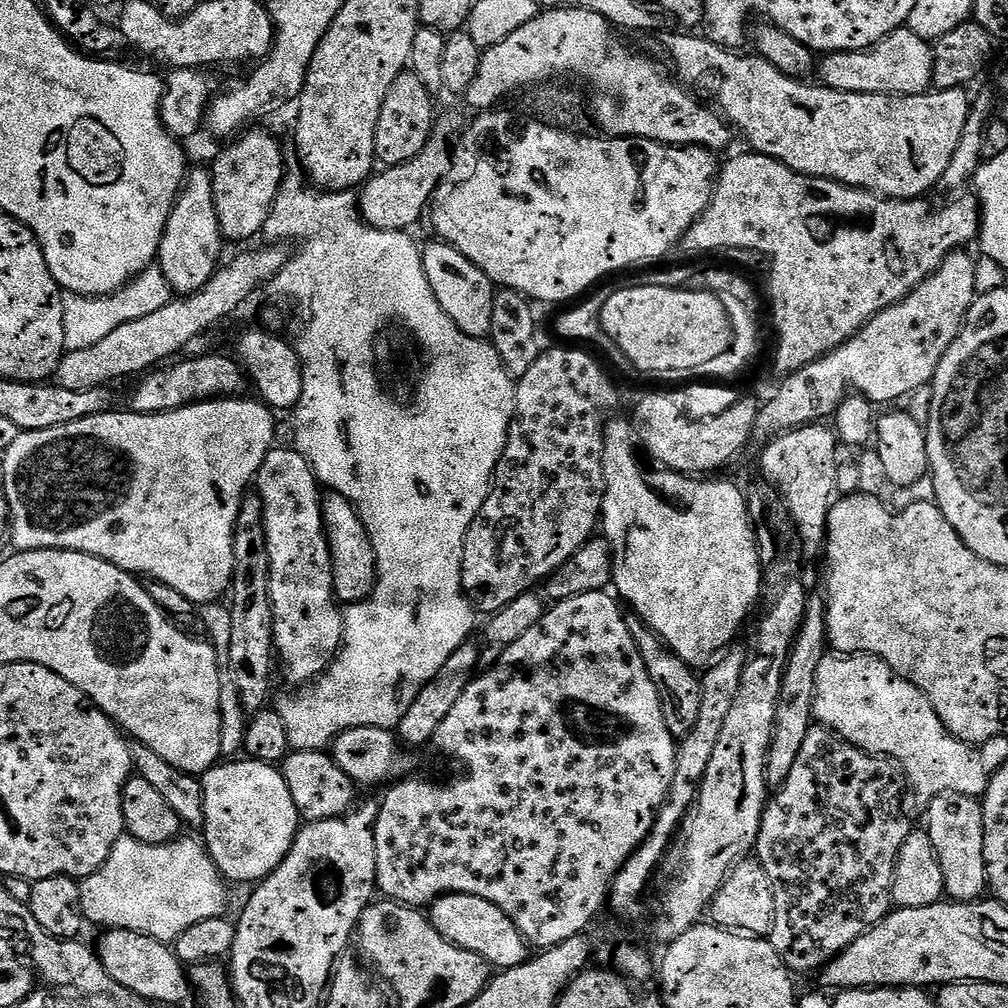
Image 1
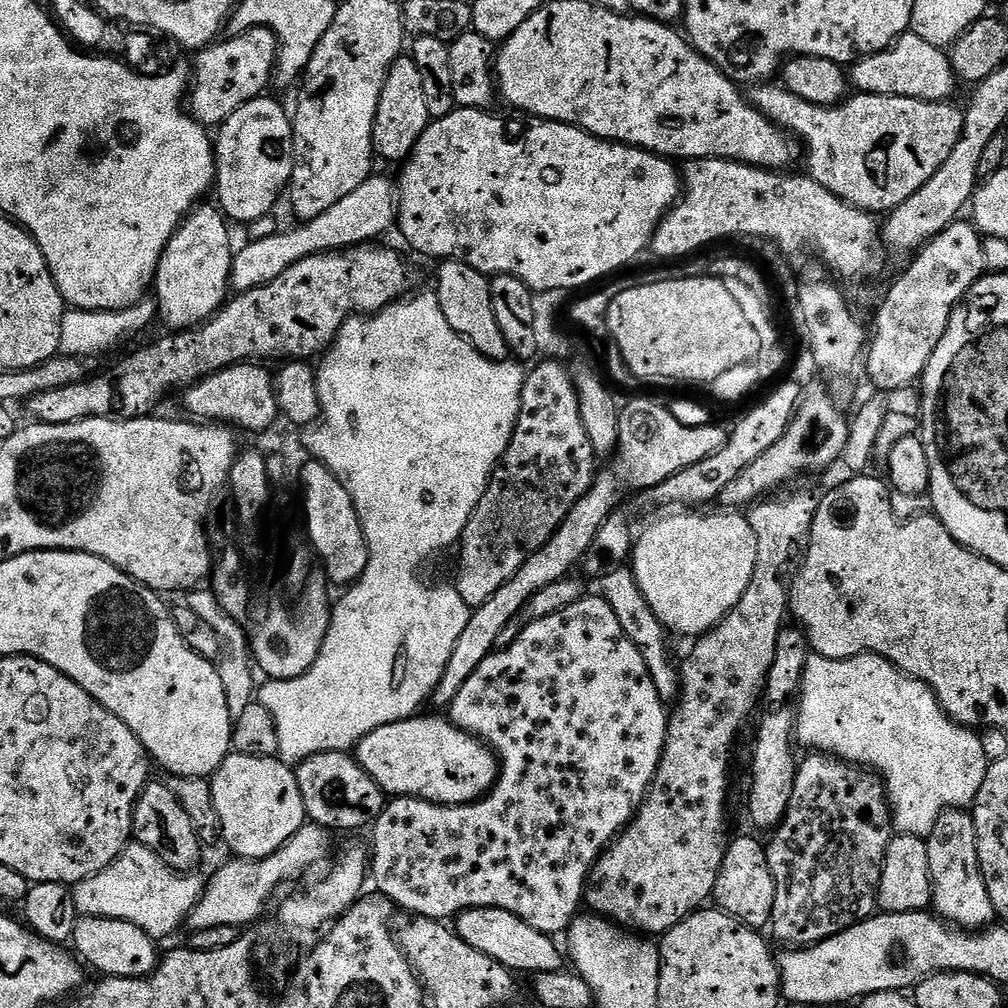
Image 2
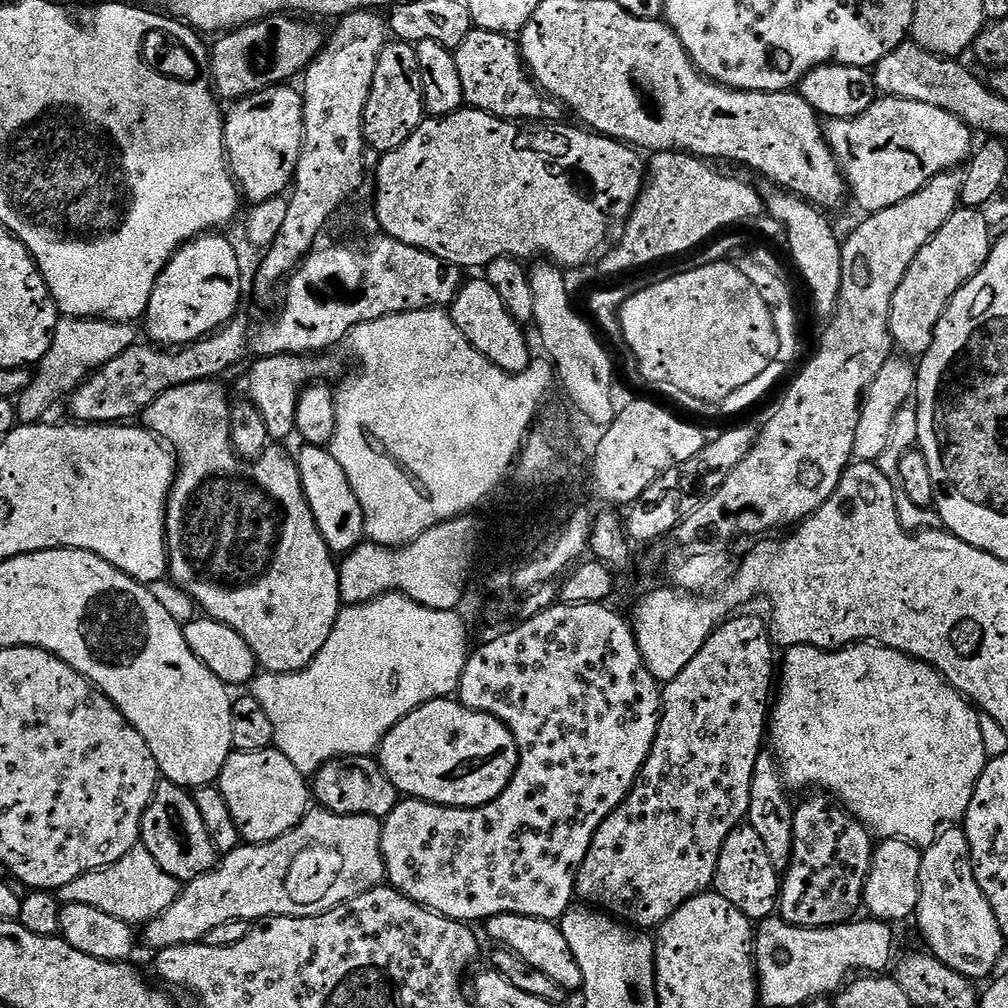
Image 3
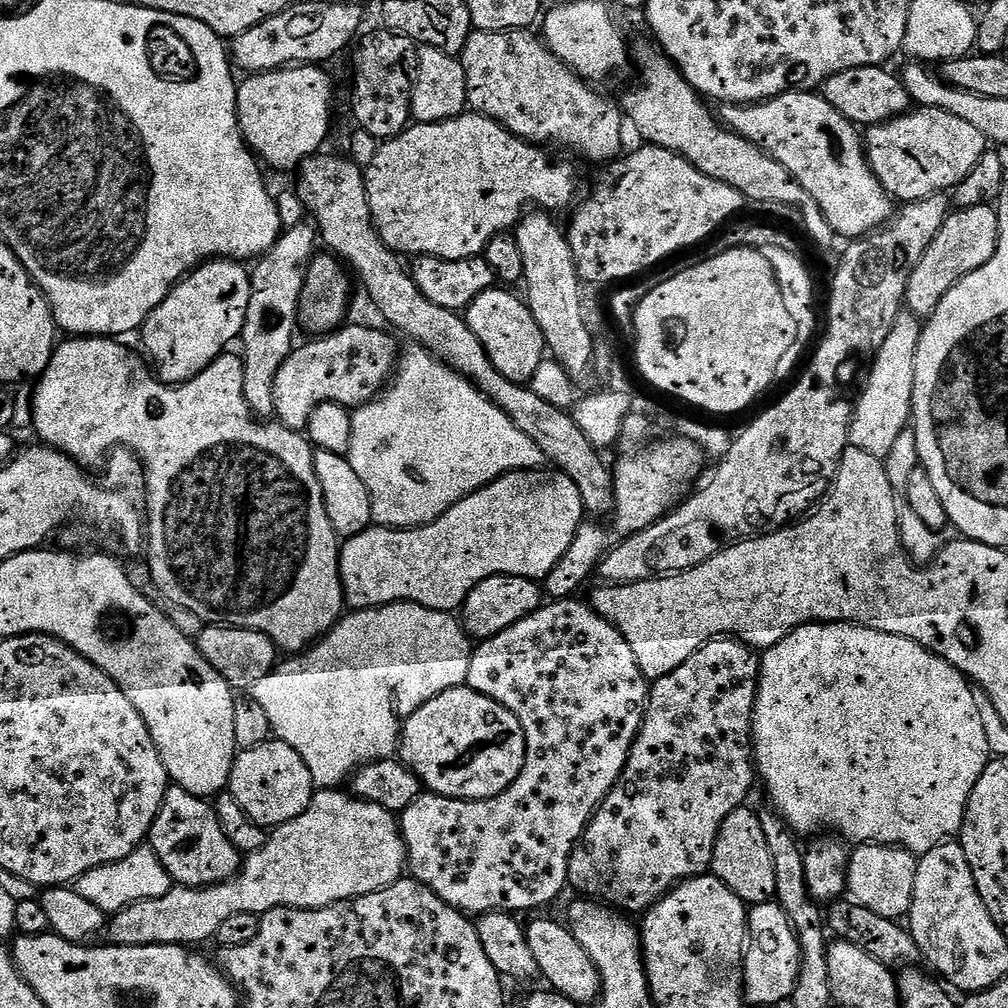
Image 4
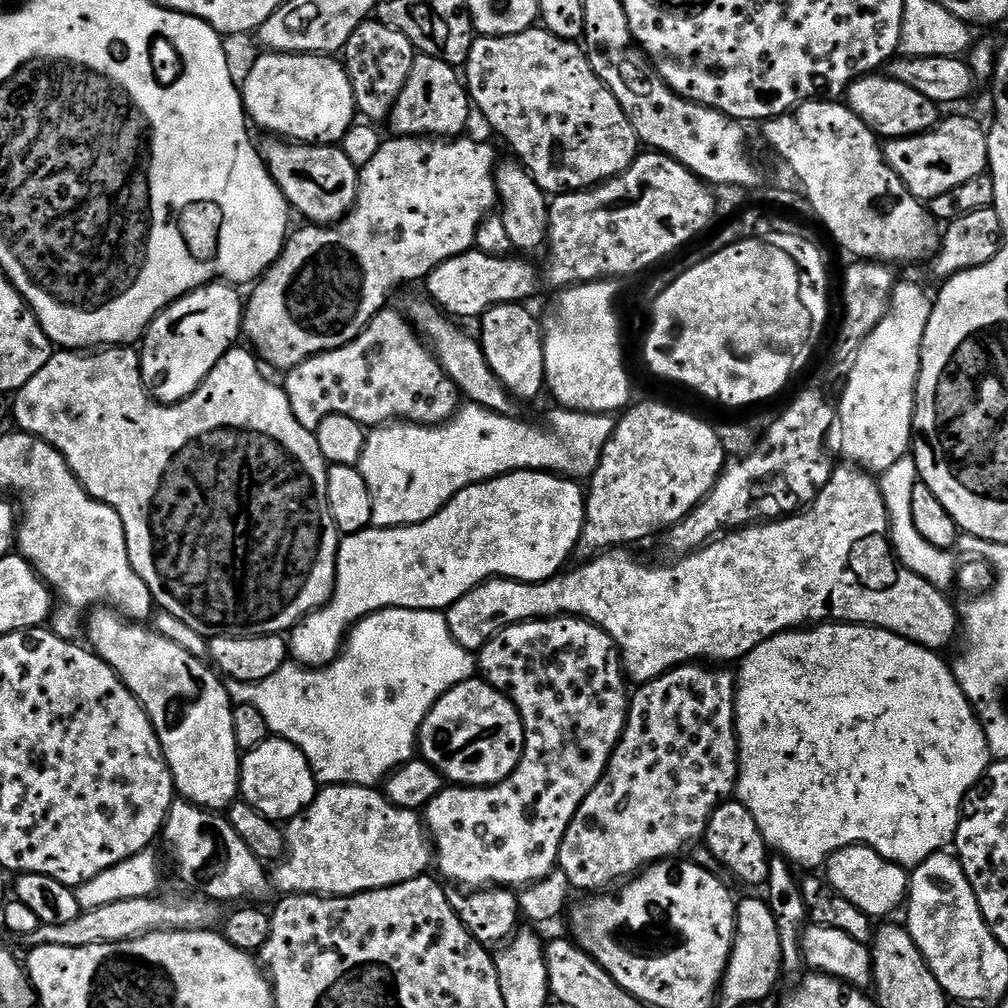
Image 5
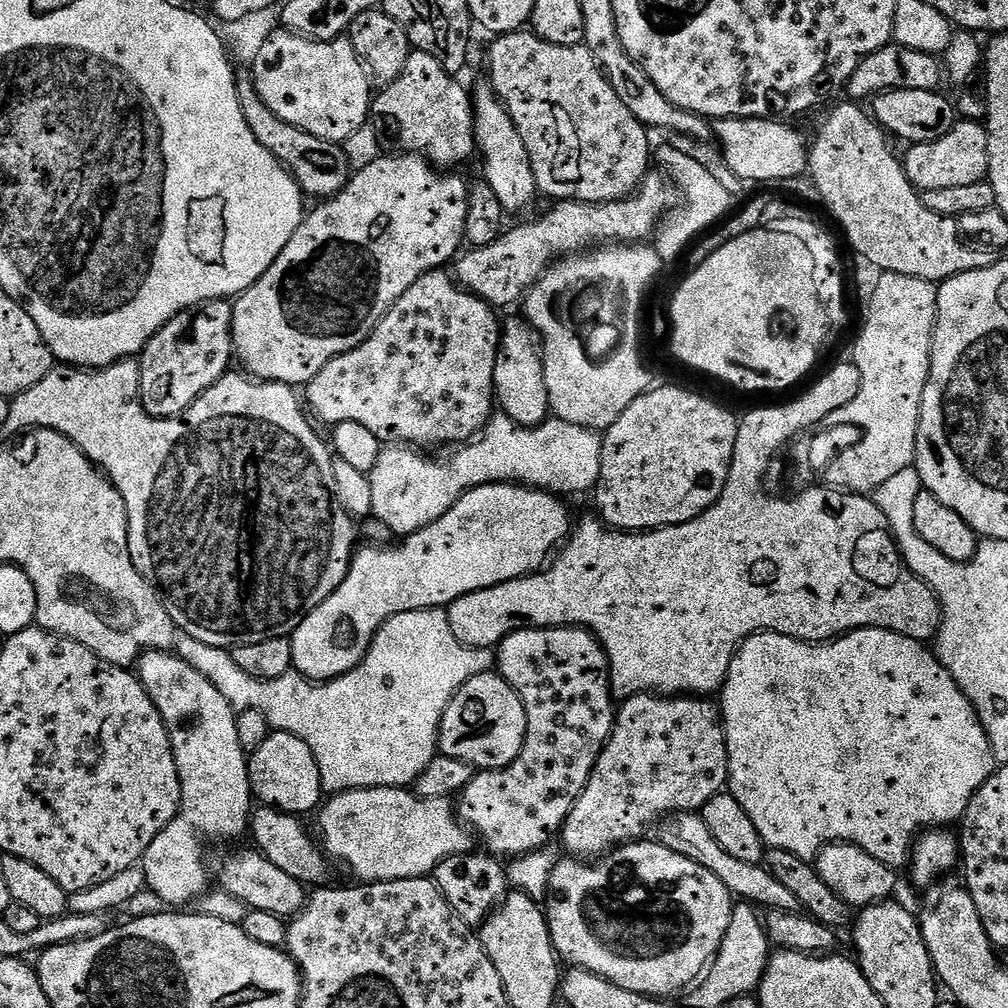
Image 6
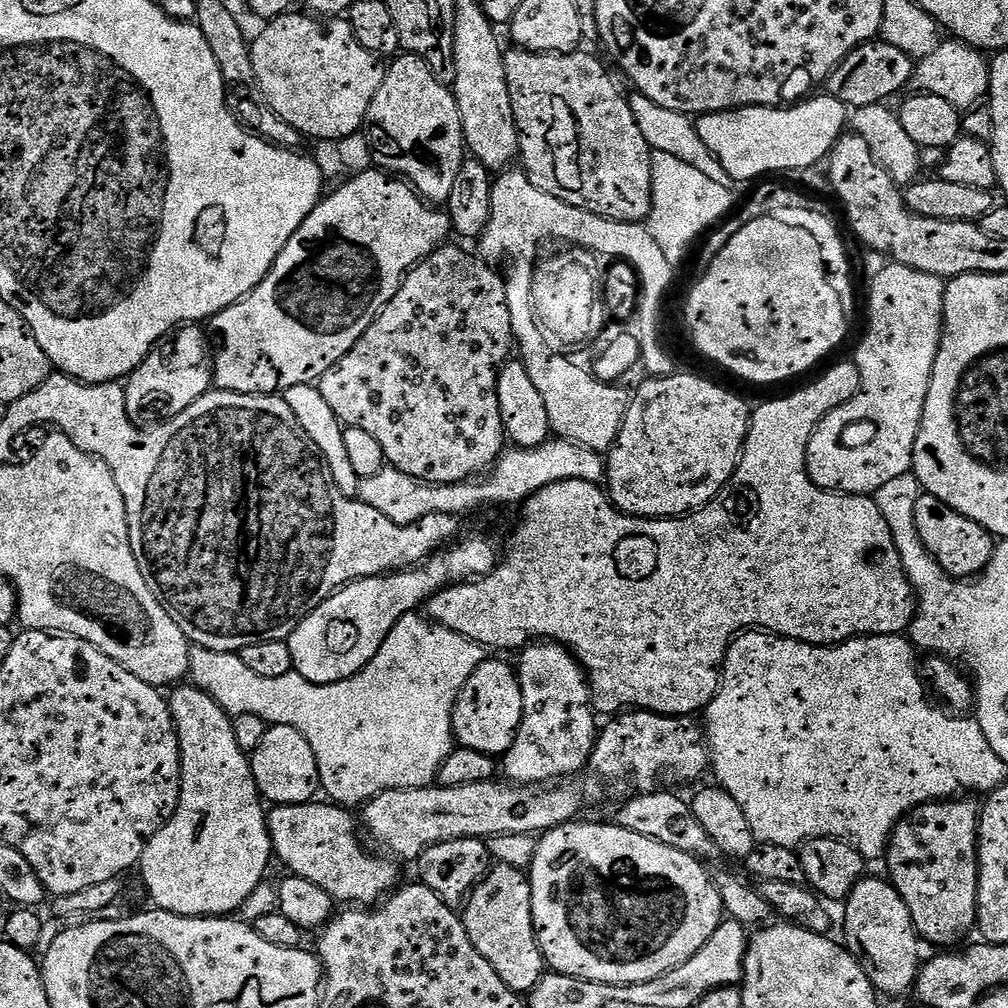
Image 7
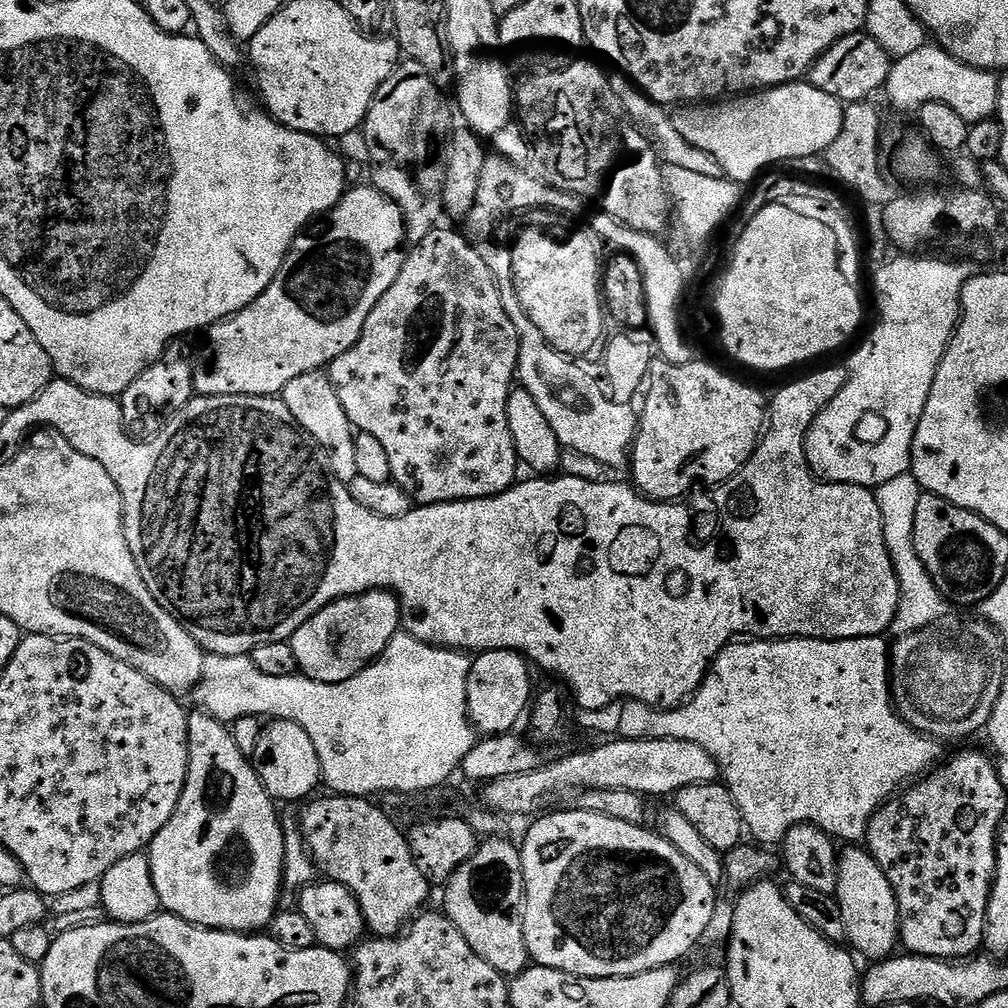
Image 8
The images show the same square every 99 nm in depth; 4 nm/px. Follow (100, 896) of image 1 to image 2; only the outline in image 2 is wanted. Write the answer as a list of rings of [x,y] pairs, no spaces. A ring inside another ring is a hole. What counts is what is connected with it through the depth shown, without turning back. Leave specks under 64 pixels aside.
[[[132,842],[106,870],[78,882],[72,888],[74,906],[80,916],[105,916],[138,926],[147,936],[163,942],[187,921],[204,893],[205,877],[176,872],[158,854]]]

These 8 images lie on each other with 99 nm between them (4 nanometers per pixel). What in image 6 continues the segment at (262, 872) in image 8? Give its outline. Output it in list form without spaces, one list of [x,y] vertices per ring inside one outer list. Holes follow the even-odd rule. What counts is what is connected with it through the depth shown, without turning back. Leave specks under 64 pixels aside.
[[[171,651],[163,652],[145,652],[138,661],[138,675],[142,686],[146,690],[146,694],[150,694],[150,698],[154,702],[154,706],[158,710],[158,714],[162,714],[162,722],[168,731],[168,737],[172,743],[172,753],[174,754],[174,762],[178,770],[178,778],[180,779],[180,810],[176,817],[170,821],[162,830],[162,834],[158,834],[158,838],[154,838],[154,842],[150,842],[150,846],[144,851],[142,867],[144,870],[144,883],[160,900],[165,900],[168,906],[188,906],[191,900],[196,900],[208,888],[208,868],[204,865],[204,860],[200,855],[203,854],[204,840],[236,840],[240,835],[247,833],[250,828],[250,817],[254,811],[254,797],[252,787],[250,786],[250,778],[248,777],[248,756],[242,750],[242,746],[238,746],[238,726],[236,725],[236,709],[230,706],[230,702],[226,702],[226,698],[222,698],[222,694],[218,694],[218,690],[214,690],[214,685],[206,678],[202,678],[202,674],[198,674],[198,670],[194,670],[194,666],[187,664],[180,655],[173,654]]]

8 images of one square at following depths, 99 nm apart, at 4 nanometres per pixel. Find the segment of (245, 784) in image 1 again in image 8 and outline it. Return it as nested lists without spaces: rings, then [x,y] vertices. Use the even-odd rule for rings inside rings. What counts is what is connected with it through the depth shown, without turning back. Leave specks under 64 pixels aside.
[[[269,719],[264,724],[262,734],[258,738],[258,746],[250,757],[262,786],[268,791],[273,801],[300,800],[304,802],[313,795],[316,787],[321,787],[322,777],[318,754],[314,750],[314,742],[310,742],[310,734],[289,720]]]

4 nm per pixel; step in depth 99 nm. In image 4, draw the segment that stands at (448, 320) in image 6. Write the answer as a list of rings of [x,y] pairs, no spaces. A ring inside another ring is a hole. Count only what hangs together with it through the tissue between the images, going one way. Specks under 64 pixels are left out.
[[[350,324],[331,334],[309,339],[312,341],[301,348],[300,345],[293,347],[286,362],[282,362],[278,378],[274,378],[275,419],[279,423],[303,433],[318,406],[337,404],[355,410],[372,403],[385,391],[398,368],[397,353],[392,353],[391,342],[378,329]]]

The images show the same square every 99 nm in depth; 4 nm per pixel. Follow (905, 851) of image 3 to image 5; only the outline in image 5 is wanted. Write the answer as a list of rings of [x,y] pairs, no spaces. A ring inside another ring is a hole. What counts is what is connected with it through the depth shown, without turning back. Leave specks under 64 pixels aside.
[[[851,844],[835,852],[827,862],[826,879],[830,886],[834,886],[834,890],[838,890],[838,894],[842,894],[842,898],[854,902],[858,910],[873,918],[891,917],[888,915],[908,899],[909,869],[882,858],[882,854],[878,854],[867,844]]]

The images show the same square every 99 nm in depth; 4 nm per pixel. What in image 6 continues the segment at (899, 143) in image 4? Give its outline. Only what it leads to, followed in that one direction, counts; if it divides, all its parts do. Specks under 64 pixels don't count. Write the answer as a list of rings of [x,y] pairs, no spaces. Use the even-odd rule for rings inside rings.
[[[961,119],[945,136],[934,142],[914,144],[907,149],[908,153],[902,156],[904,172],[908,181],[921,193],[930,190],[950,190],[951,188],[977,187],[976,183],[983,181],[988,175],[988,129],[983,123],[975,120]]]

